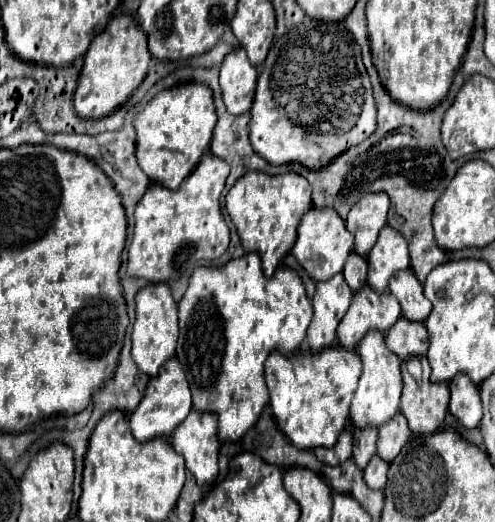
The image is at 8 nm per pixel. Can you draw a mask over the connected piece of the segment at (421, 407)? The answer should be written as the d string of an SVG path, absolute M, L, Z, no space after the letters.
M405 363L401 367L401 373L403 373L403 393L399 409L407 417L411 431L415 435L431 435L439 431L449 407L449 385L431 383L425 377L425 381L421 381L419 387L417 381L405 369Z

